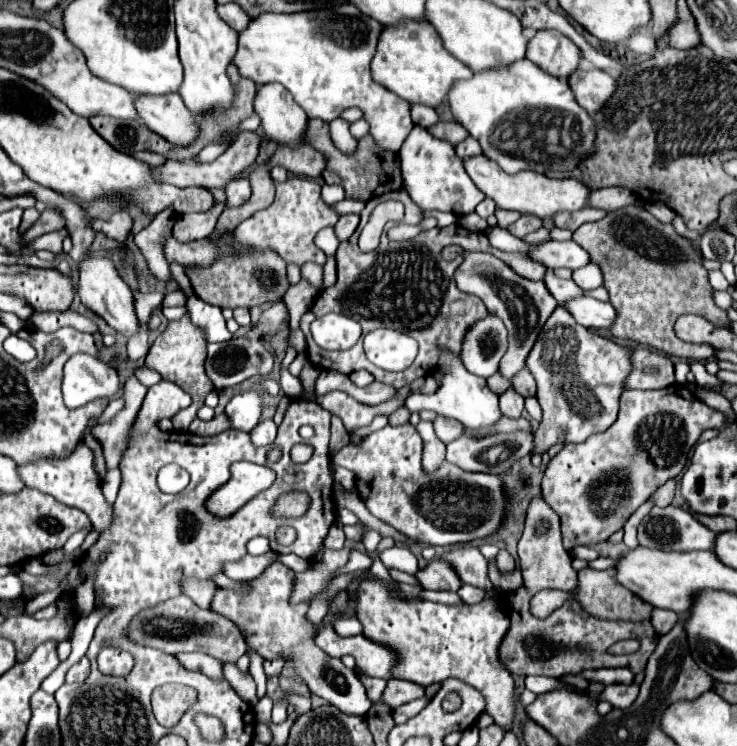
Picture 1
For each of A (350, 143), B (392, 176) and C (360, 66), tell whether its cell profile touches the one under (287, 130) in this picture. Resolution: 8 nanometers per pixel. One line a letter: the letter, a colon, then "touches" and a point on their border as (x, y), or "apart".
A: apart
B: touches (304, 131)
C: touches (289, 93)

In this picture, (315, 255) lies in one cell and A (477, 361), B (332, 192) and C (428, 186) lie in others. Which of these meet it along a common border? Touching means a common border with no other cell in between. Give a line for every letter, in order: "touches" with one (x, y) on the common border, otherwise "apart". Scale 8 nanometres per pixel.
A: apart
B: touches (322, 197)
C: apart

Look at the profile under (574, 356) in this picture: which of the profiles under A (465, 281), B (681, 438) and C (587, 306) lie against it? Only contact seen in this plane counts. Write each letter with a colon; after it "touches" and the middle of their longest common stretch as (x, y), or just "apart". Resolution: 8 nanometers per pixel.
A: touches (538, 335)
B: touches (602, 431)
C: touches (575, 319)

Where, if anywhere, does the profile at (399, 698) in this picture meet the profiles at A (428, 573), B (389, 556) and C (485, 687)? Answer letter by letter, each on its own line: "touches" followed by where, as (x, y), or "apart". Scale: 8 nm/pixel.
A: apart
B: apart
C: touches (408, 682)

